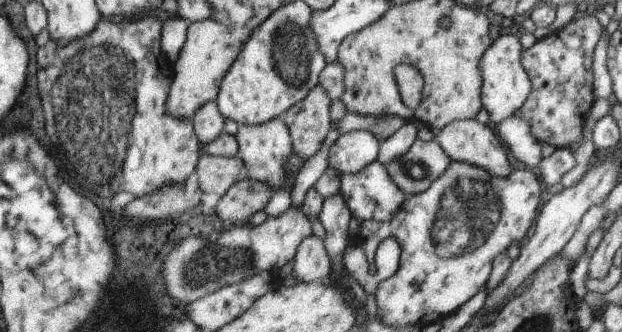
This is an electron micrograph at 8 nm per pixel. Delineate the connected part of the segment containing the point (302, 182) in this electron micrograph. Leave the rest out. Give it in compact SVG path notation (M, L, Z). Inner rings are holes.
M331 128L324 139L324 143L319 147L318 153L314 157L310 157L296 175L294 187L290 192L291 207L302 207L307 191L315 185L317 180L328 167L328 153L330 147L340 136L340 131L336 128Z

